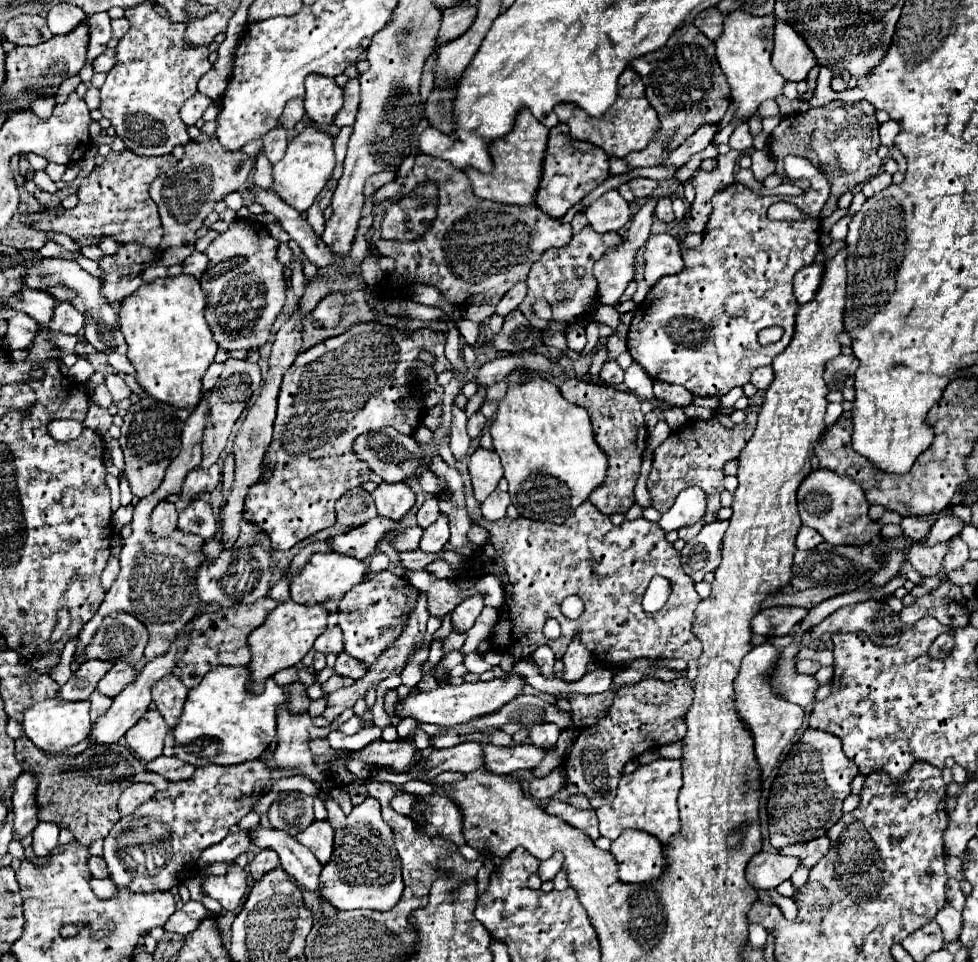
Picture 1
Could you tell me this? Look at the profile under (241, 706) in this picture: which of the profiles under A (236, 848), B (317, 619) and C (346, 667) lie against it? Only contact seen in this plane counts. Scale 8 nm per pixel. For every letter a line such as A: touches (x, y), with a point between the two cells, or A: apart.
A: apart
B: touches (247, 683)
C: apart

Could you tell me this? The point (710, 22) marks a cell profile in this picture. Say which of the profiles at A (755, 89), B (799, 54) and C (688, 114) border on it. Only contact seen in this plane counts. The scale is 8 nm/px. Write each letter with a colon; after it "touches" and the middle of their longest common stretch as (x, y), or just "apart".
A: touches (722, 29)
B: apart
C: touches (702, 32)

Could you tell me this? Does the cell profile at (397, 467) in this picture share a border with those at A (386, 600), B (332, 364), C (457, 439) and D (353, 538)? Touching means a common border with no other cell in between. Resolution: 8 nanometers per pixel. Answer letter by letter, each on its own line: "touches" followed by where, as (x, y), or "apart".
A: apart
B: touches (371, 431)
C: apart
D: apart

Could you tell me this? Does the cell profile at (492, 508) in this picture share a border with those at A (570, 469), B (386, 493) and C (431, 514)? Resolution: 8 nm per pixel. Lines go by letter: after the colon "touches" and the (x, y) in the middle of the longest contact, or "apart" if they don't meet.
A: touches (509, 497)
B: apart
C: apart

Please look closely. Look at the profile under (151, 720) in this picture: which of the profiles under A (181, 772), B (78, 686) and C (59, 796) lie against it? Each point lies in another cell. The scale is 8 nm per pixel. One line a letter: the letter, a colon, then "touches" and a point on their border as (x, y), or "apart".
A: touches (153, 759)
B: apart
C: touches (132, 752)

